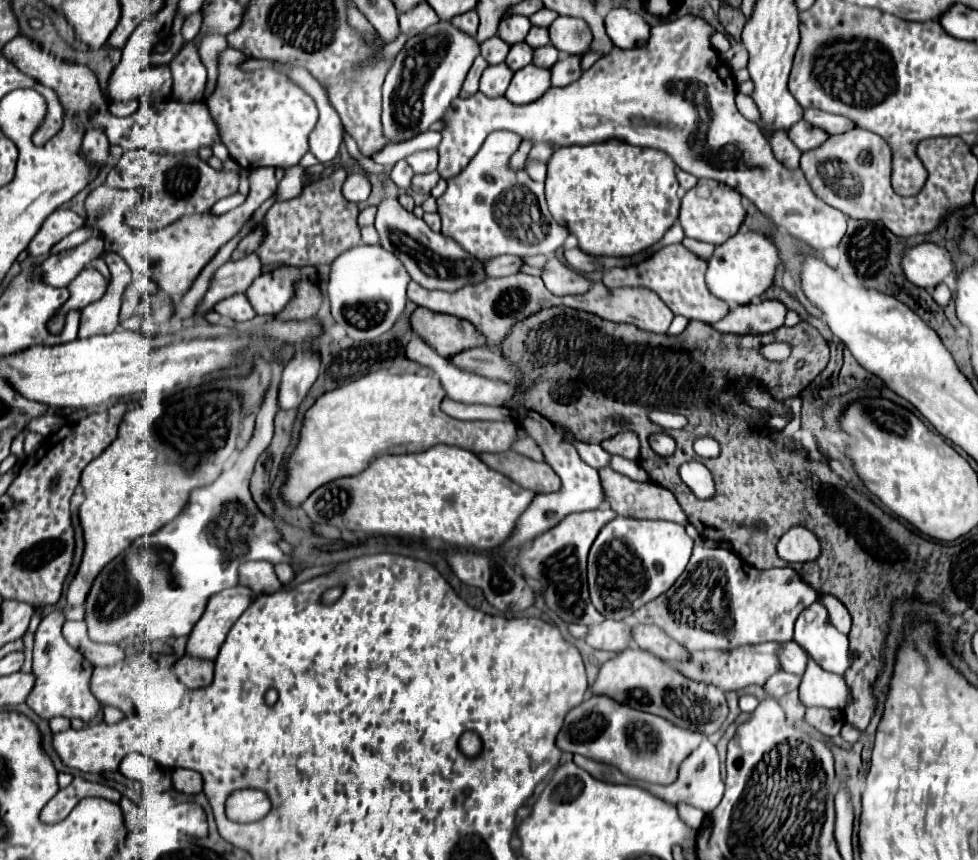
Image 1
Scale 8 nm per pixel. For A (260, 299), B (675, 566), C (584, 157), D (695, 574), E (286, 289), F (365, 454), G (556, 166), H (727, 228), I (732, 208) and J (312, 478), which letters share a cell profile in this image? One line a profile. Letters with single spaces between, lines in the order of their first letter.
A E
B
C G
D
F J
H I

